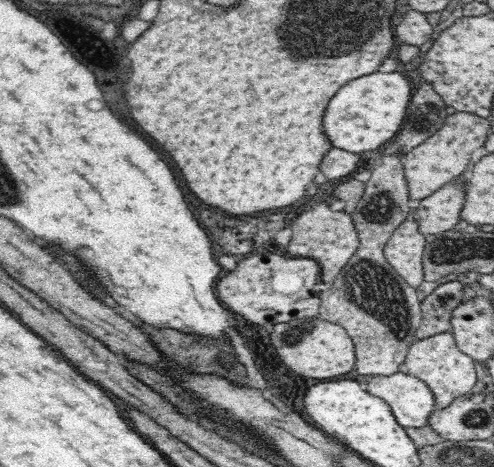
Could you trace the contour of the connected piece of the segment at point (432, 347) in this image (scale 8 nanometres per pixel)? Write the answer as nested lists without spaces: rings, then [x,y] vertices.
[[[450,331],[439,332],[423,340],[415,340],[410,344],[404,364],[410,375],[419,377],[419,380],[429,387],[435,396],[437,409],[447,408],[456,399],[467,396],[478,380],[474,360],[461,352]]]

